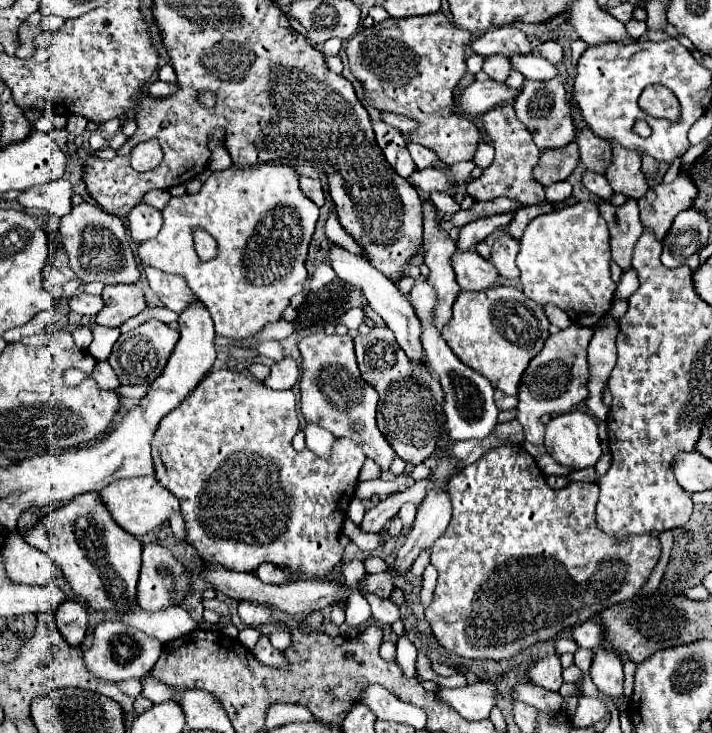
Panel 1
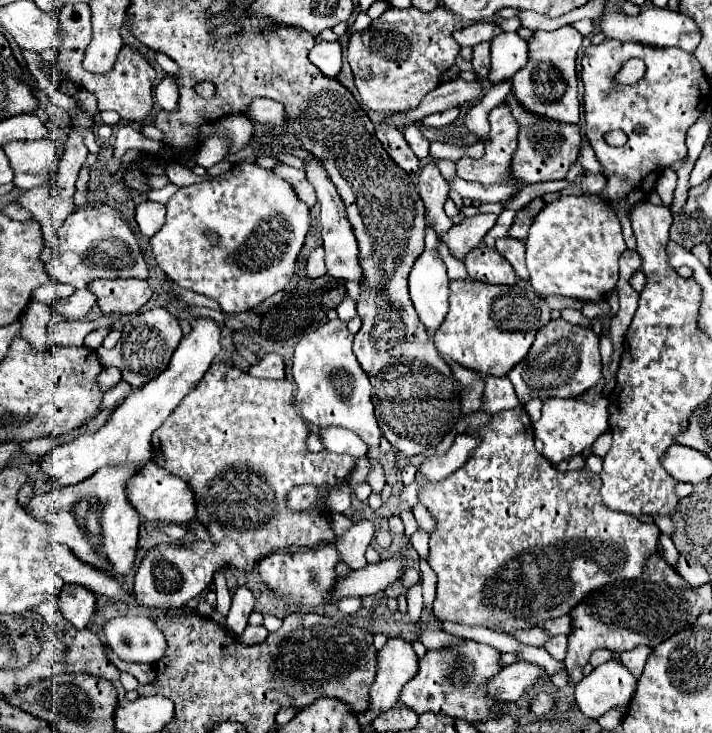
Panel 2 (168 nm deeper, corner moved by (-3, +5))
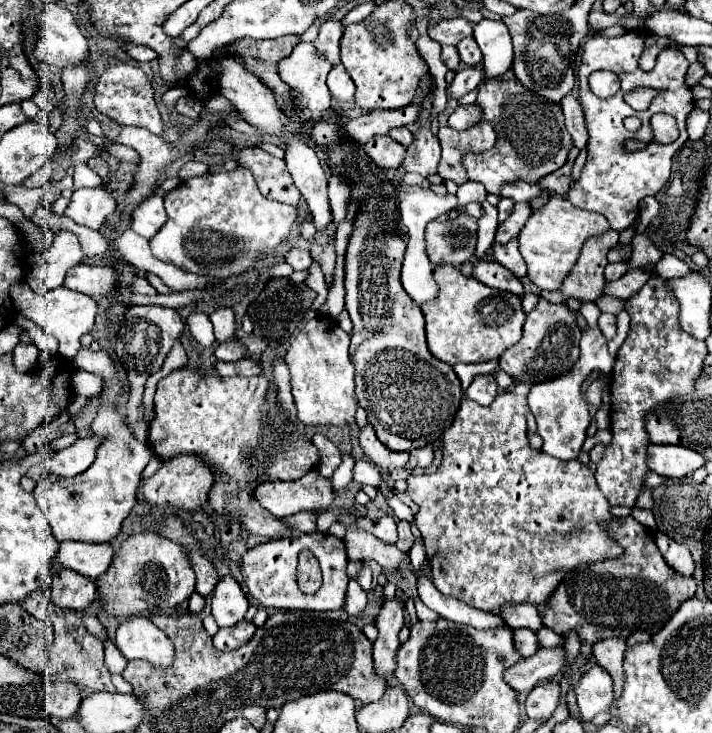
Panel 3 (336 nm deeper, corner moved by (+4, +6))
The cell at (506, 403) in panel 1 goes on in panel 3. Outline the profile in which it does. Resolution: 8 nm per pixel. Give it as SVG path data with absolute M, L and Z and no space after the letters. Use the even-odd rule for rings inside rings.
M489 374L489 376L477 376L471 386L465 390L465 396L469 400L475 400L477 404L481 406L489 406L495 396L497 396L497 380L495 380L495 374Z

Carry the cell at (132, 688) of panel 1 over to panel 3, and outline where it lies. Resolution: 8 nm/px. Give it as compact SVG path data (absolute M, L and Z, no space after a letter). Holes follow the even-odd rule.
M111 638L105 642L105 664L107 664L111 674L123 674L125 664L127 664L127 660L119 654L119 650L115 648Z

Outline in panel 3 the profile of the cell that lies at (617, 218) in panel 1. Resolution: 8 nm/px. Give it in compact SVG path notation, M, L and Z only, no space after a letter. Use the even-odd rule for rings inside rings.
M565 96L563 102L561 102L561 110L565 114L565 126L567 126L567 132L573 138L573 146L583 150L587 146L589 134L587 134L587 128L585 128L583 110L581 110L579 100L575 96Z

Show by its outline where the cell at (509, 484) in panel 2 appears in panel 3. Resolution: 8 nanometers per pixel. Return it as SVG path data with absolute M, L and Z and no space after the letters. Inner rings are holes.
M515 384L507 390L501 390L499 396L495 398L495 402L491 406L479 406L477 402L463 398L459 412L455 414L453 424L445 430L443 434L443 462L441 466L433 472L433 474L409 474L407 478L407 496L411 496L411 500L419 506L419 512L415 514L415 524L419 528L419 532L423 534L425 540L425 554L431 566L431 574L433 574L433 584L435 588L445 594L445 596L453 596L477 610L489 612L489 614L499 614L503 606L507 604L531 604L531 606L541 606L545 604L551 596L553 590L561 584L561 578L565 578L565 574L569 574L569 570L575 570L583 564L593 564L593 562L601 562L601 560L613 560L619 558L623 554L623 548L617 544L615 538L611 538L609 530L607 530L607 522L613 520L611 514L611 506L609 502L603 498L593 472L589 470L589 466L581 464L579 460L569 460L569 462L561 462L545 452L537 452L529 446L527 440L527 422L525 422L525 414L529 412L527 406L527 394L529 394L529 384Z

